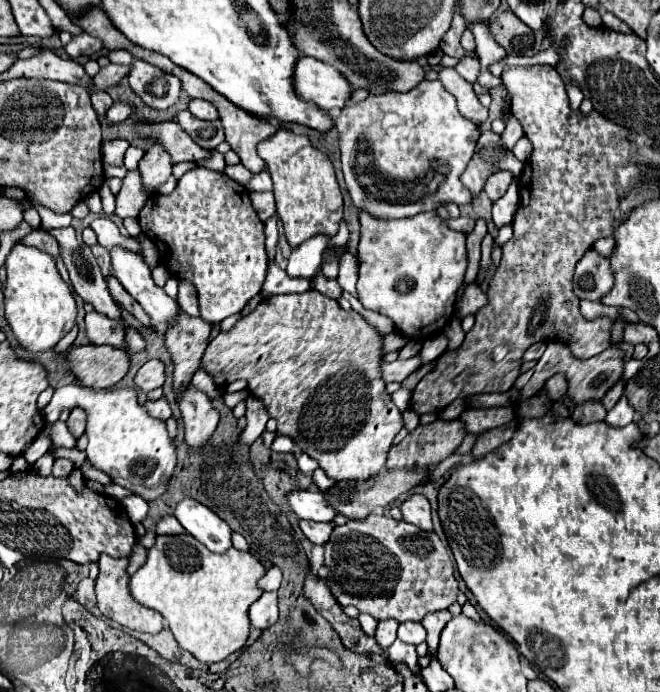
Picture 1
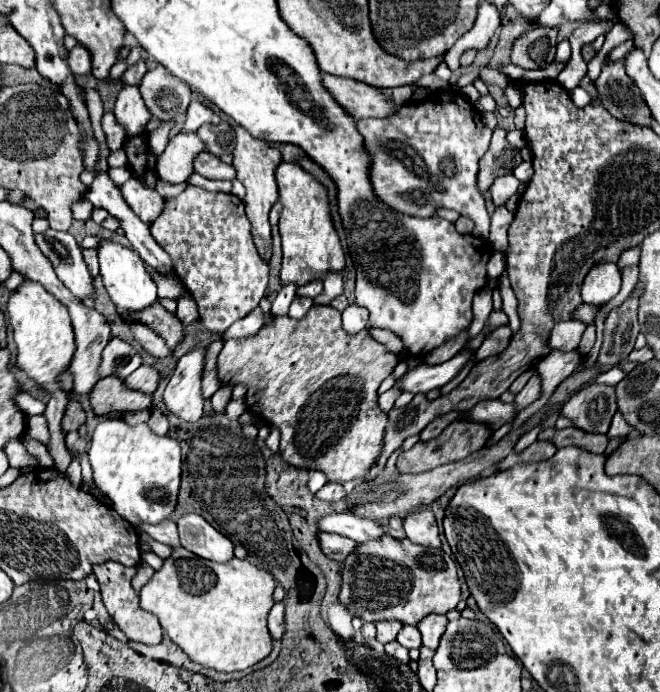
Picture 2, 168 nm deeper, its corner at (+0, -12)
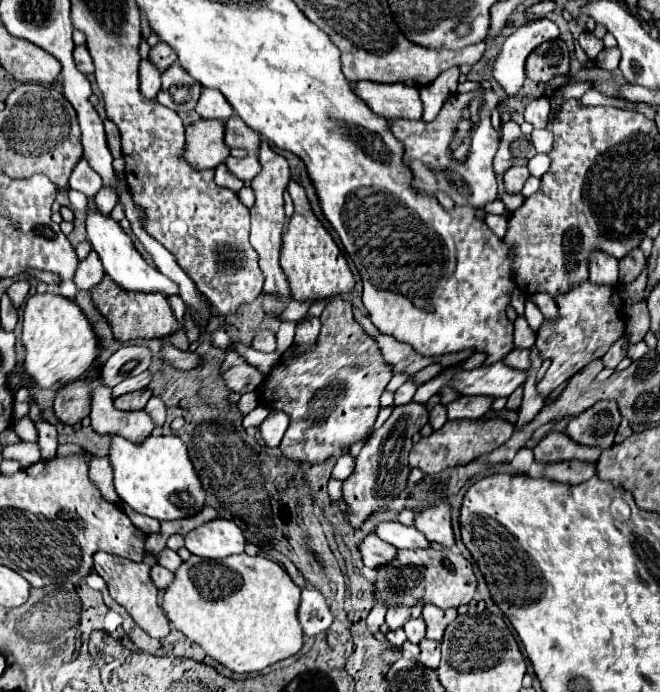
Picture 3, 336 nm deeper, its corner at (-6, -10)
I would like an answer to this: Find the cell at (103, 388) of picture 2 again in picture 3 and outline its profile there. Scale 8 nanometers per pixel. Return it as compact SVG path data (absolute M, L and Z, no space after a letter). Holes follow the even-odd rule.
M142 388L142 390L136 390L136 392L130 392L130 394L124 394L120 398L114 400L114 406L118 410L126 410L126 412L134 412L134 410L142 410L146 406L146 402L150 400L152 392L148 388Z

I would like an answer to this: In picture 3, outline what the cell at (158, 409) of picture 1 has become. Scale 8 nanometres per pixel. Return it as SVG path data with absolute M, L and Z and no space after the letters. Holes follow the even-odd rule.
M100 378L94 380L90 420L96 434L106 434L106 436L118 434L134 444L144 442L144 438L148 438L156 428L154 420L144 410L140 412L116 410L110 398L110 388L106 388L100 382Z

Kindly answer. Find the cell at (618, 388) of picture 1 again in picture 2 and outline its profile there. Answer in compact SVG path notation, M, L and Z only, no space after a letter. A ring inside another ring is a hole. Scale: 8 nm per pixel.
M616 412L614 418L612 418L612 424L610 424L610 430L608 430L608 438L614 438L614 436L626 436L628 432L630 432L628 422L624 420L624 416L620 416L620 414Z

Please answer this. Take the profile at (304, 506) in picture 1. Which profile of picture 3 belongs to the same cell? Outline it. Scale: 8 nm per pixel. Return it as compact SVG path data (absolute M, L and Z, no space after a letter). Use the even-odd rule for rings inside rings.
M384 522L376 528L376 536L398 546L398 548L430 548L430 542L414 526L404 526L400 522Z

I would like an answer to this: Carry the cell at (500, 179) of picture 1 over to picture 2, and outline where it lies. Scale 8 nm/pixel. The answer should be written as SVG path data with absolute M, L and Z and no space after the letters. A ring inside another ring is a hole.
M506 174L506 176L496 178L490 188L494 206L504 206L508 202L508 198L518 192L518 188L520 188L520 182L514 178L514 174Z

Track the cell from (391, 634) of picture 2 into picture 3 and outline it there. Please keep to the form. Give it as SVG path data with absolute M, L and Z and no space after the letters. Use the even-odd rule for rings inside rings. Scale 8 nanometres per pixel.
M418 602L418 606L392 606L386 614L386 624L390 630L402 628L410 618L418 618L422 614L424 602Z

